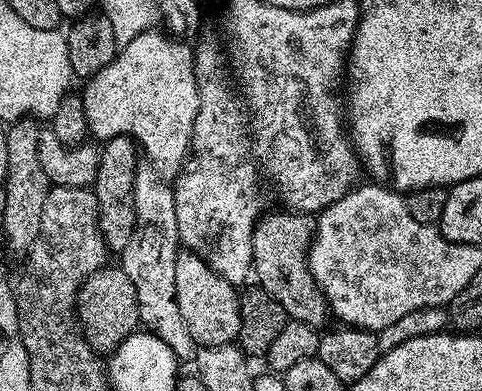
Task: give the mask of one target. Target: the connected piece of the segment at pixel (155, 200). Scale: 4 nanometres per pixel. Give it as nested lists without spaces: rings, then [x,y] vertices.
[[[140,163],[136,167],[134,179],[134,211],[136,226],[130,243],[126,243],[124,252],[119,254],[119,268],[134,283],[137,295],[137,311],[139,324],[147,332],[152,333],[170,351],[174,351],[177,359],[191,358],[194,353],[192,336],[186,331],[186,323],[178,312],[176,292],[174,291],[174,259],[181,252],[180,236],[178,235],[178,215],[174,207],[174,189],[165,178],[156,172],[151,163]]]

